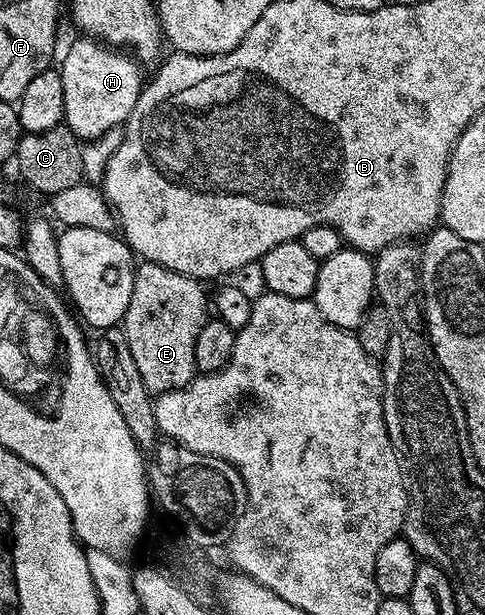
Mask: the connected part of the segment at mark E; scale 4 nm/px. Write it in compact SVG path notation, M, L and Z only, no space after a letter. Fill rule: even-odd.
M143 261L136 266L133 294L129 297L129 309L125 309L121 326L129 341L133 361L137 361L137 373L141 373L141 381L145 381L148 391L162 393L181 389L196 378L193 349L197 349L197 333L201 333L209 318L209 295L208 292L207 295L203 292L203 287L200 280L177 273L173 269L165 269L156 263Z

